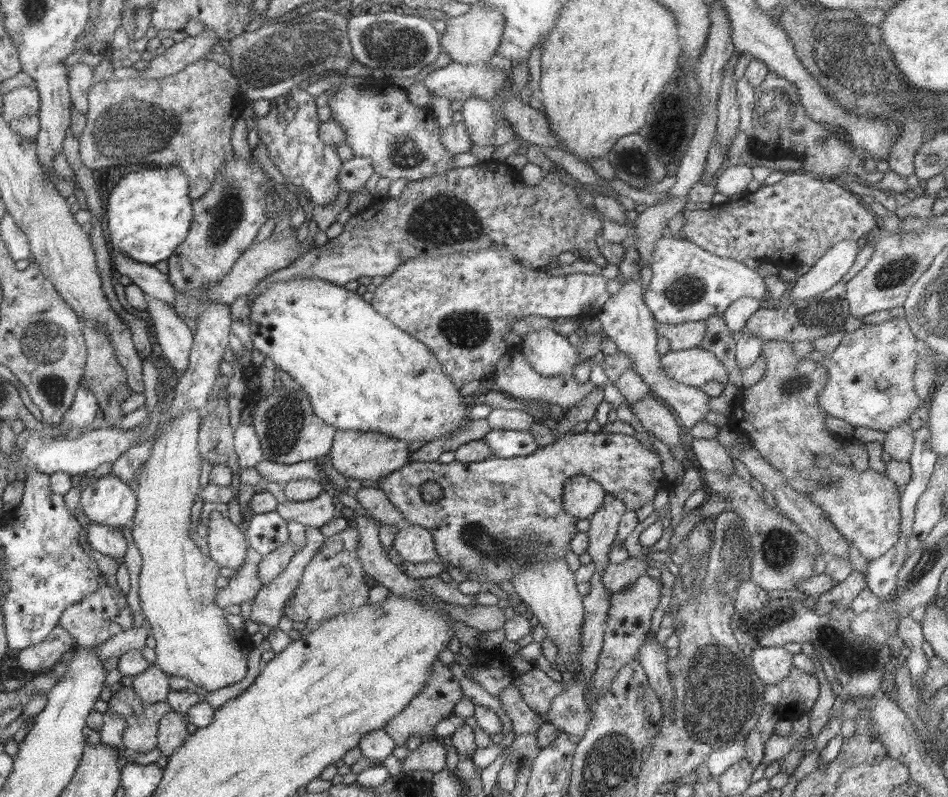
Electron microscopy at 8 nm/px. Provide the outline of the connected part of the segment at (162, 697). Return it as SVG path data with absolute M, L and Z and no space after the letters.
M155 665L148 666L144 673L138 674L134 678L132 688L146 705L166 701L166 695L170 690L168 676Z

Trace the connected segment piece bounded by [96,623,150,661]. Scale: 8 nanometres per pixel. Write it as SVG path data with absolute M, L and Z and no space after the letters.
M144 623L142 627L133 627L122 633L116 634L110 638L105 645L96 647L98 657L102 661L110 660L110 658L118 658L126 652L138 651L142 649L146 640L150 635L150 626Z

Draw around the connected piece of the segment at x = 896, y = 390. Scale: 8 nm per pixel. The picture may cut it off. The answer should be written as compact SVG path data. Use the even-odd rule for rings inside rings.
M894 317L880 324L867 324L863 328L847 332L838 347L830 355L819 351L807 352L810 360L819 362L828 373L824 388L820 390L818 405L827 416L840 418L852 426L863 426L874 430L888 431L900 426L912 416L912 412L925 406L928 399L922 400L914 391L914 371L919 360L917 348L919 340L914 336L912 327L904 317Z

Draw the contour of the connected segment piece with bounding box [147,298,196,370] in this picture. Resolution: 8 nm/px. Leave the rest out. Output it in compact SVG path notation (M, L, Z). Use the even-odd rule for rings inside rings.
M148 298L147 311L153 321L158 344L175 370L189 368L189 356L195 339L186 321L173 306L163 300Z

